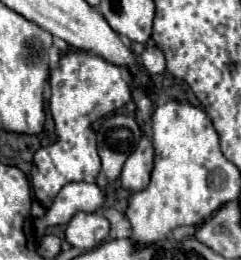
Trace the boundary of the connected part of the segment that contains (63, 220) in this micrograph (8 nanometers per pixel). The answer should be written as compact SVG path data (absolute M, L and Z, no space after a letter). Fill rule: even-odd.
M88 182L66 184L46 210L46 224L68 224L76 212L96 212L104 204L104 190Z

